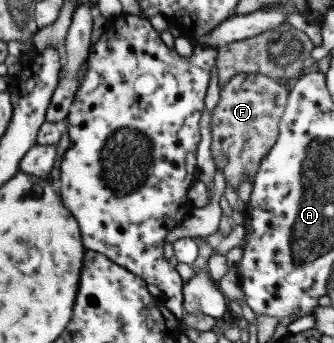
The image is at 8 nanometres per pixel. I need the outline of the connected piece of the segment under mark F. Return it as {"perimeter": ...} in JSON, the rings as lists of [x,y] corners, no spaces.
{"perimeter":[[[239,73],[222,86],[220,99],[210,120],[210,132],[212,136],[211,154],[215,162],[216,170],[225,177],[227,186],[232,186],[235,191],[243,180],[251,180],[255,183],[257,170],[261,160],[267,156],[267,152],[273,148],[277,136],[279,136],[279,122],[287,108],[287,98],[290,90],[279,80],[265,76],[263,73]]]}

